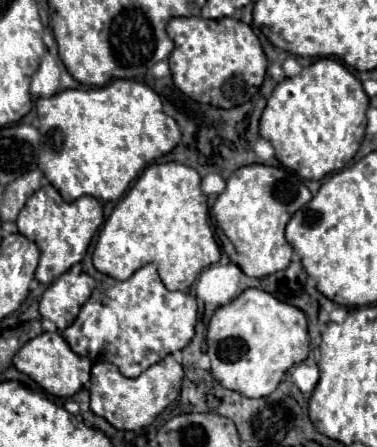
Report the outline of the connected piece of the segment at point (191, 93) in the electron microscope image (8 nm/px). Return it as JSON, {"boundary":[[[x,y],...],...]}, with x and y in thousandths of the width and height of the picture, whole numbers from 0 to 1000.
{"boundary":[[[456,40],[446,49],[446,81],[462,94],[462,112],[451,121],[462,192],[499,219],[531,233],[562,228],[562,237],[578,242],[621,242],[663,228],[663,219],[690,201],[711,134],[684,81],[658,54],[626,40]]]}

